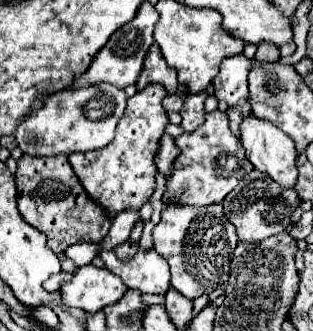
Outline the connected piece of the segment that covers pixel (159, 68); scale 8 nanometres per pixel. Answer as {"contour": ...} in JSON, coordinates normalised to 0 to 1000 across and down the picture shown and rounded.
{"contour":[[[489,133],[463,169],[463,187],[457,187],[457,211],[444,224],[444,242],[431,248],[438,272],[457,272],[470,254],[482,248],[508,248],[527,260],[534,284],[559,284],[565,278],[565,224],[553,205],[534,199],[514,151],[502,133]]]}

